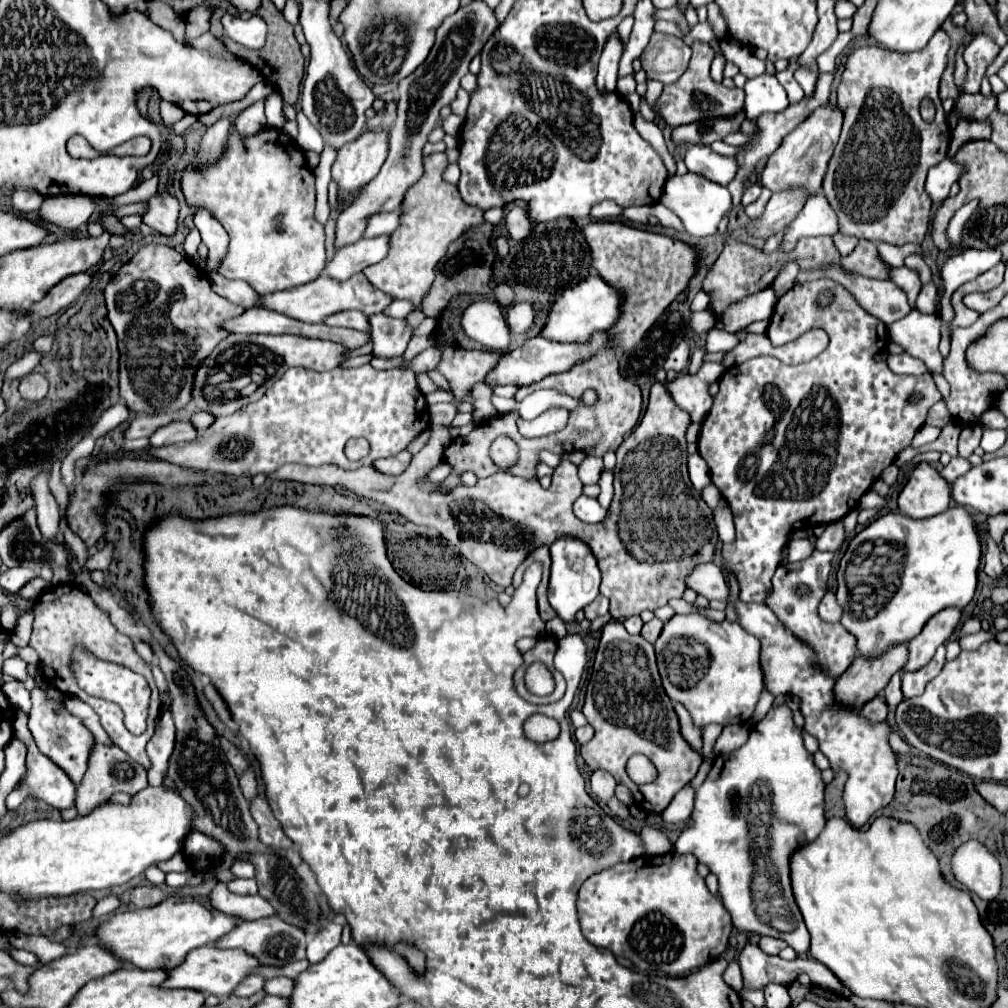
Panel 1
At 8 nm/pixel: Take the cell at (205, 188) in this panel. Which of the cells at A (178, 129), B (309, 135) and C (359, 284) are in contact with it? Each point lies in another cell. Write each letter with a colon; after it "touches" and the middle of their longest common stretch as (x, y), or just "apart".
A: apart
B: touches (298, 146)
C: touches (292, 288)

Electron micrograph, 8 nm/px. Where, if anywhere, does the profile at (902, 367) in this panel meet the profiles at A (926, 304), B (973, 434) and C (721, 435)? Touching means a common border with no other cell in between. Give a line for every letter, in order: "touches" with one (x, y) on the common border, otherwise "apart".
A: apart
B: apart
C: touches (903, 374)

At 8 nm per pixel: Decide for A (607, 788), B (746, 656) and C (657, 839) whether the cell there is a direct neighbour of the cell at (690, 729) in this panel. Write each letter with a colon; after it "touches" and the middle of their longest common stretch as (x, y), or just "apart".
A: apart
B: touches (688, 713)
C: apart

